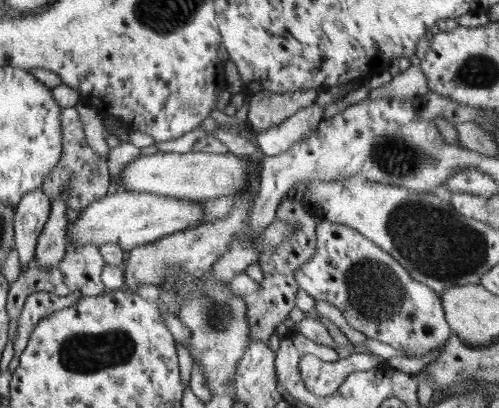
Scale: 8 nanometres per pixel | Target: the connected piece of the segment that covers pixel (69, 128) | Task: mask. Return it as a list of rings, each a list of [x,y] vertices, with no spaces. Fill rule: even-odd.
[[[75,106],[61,109],[60,128],[63,132],[61,159],[49,177],[43,180],[42,188],[52,201],[64,195],[67,198],[68,208],[77,211],[84,210],[99,198],[104,198],[110,189],[108,184],[111,184],[111,175],[96,172],[96,166],[101,158],[88,144],[80,121],[79,112]]]

